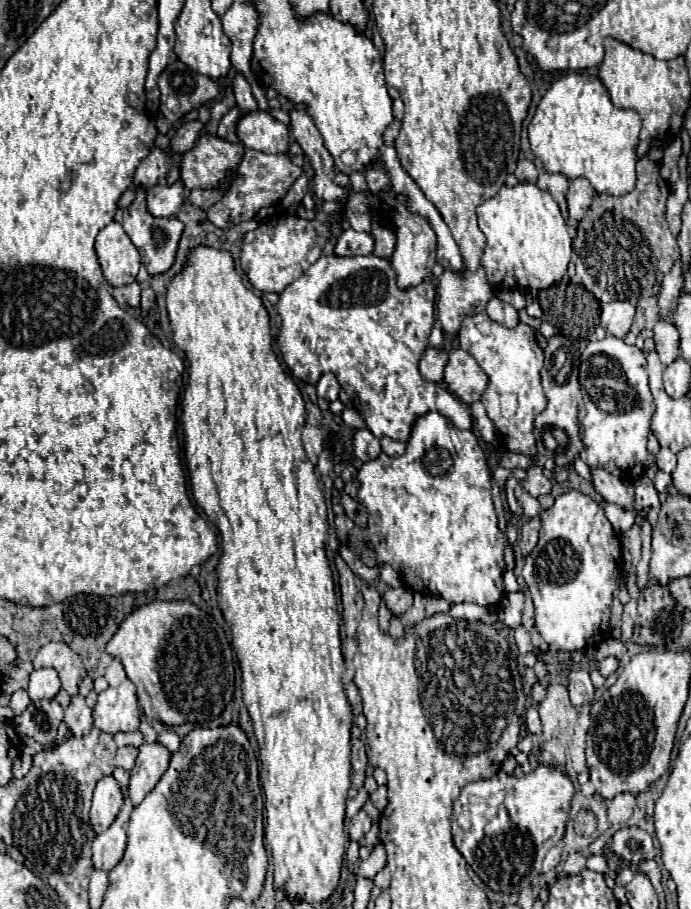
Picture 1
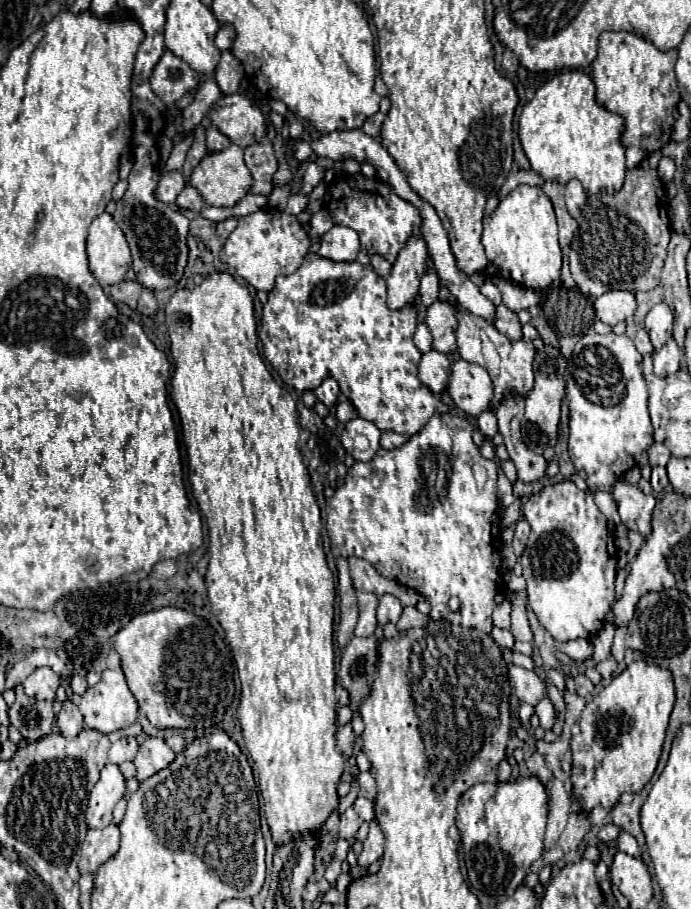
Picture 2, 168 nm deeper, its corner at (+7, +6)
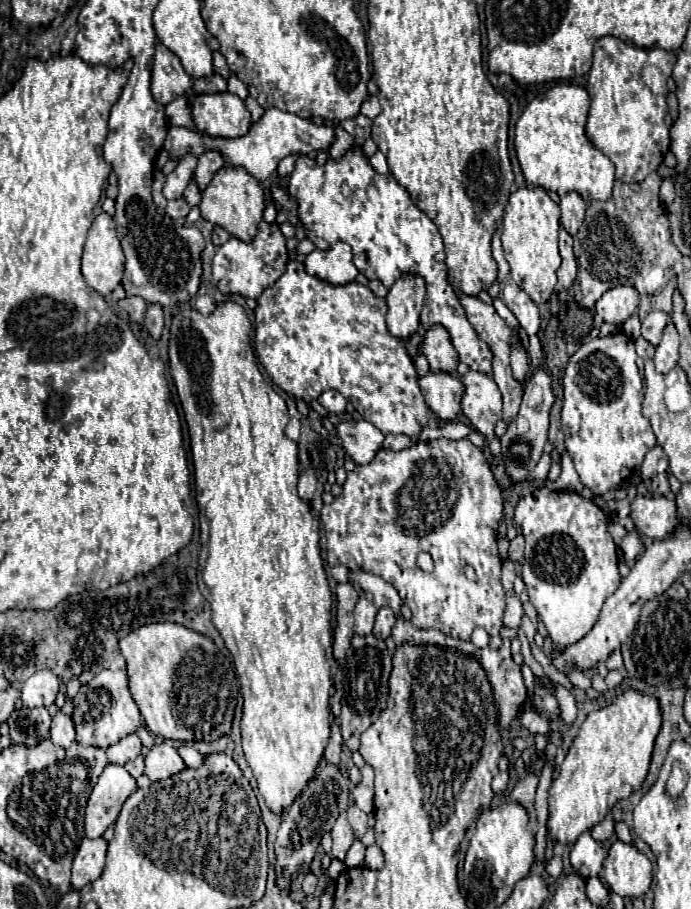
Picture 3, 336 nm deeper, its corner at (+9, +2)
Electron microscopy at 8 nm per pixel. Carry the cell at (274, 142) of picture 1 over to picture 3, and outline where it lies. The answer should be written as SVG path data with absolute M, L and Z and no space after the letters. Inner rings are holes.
M231 92L187 94L193 122L199 132L221 138L237 138L247 134L251 114L245 102Z

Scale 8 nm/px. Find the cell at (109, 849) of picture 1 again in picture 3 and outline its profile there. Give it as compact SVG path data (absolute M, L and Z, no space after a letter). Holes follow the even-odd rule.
M83 838L81 846L73 860L73 876L71 876L71 890L81 890L83 886L95 882L105 866L105 852L107 842L103 838Z

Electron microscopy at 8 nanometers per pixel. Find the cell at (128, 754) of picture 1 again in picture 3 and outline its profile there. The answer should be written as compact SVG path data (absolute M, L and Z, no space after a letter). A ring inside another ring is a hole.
M129 734L125 736L123 740L119 740L117 744L109 746L105 752L107 752L107 758L109 762L113 764L125 764L129 760L135 760L139 754L141 754L141 740L137 734Z

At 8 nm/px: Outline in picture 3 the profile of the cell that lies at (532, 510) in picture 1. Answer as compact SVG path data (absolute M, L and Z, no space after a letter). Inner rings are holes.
M469 372L463 376L465 394L463 394L463 414L475 426L479 434L485 436L485 442L493 456L501 458L499 438L495 436L495 424L501 420L501 390L489 374Z

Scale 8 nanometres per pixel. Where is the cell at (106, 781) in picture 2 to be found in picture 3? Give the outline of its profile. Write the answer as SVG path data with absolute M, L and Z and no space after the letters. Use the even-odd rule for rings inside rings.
M107 764L87 802L85 836L101 838L115 824L123 802L137 790L135 778L119 764Z

